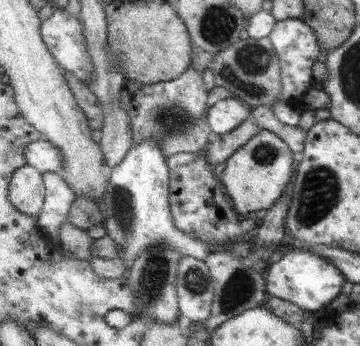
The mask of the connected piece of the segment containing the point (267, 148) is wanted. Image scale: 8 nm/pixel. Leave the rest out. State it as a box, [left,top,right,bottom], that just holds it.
[223,131,294,218]

